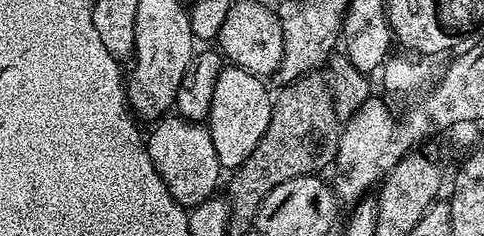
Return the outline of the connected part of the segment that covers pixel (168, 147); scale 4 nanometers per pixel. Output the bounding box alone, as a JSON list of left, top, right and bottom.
[146,114,222,209]

